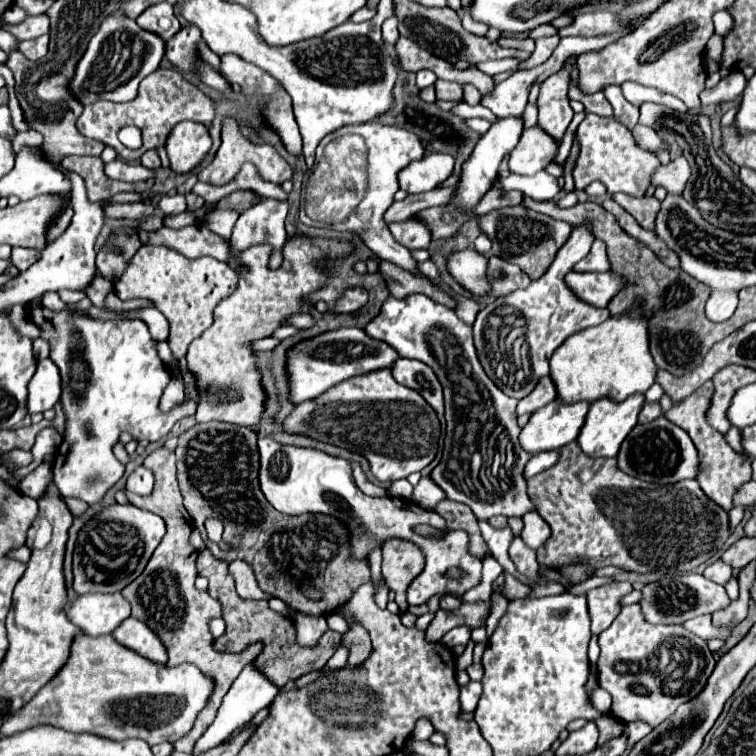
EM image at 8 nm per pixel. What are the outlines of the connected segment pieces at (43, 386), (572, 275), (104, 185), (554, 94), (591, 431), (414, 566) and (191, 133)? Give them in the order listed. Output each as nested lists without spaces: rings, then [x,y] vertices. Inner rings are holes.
[[[51,358],[39,360],[37,372],[29,382],[29,414],[53,408],[61,394],[59,368]]]
[[[569,272],[565,276],[565,284],[573,290],[573,294],[597,308],[605,308],[609,300],[619,292],[619,286],[623,284],[619,276],[613,276],[609,272],[603,274],[583,274],[583,272]]]
[[[65,156],[63,166],[67,170],[77,172],[87,186],[87,198],[91,202],[101,202],[117,192],[125,190],[127,182],[111,180],[105,174],[105,162],[99,156]]]
[[[567,68],[563,72],[557,72],[555,76],[549,76],[541,84],[539,94],[539,126],[547,130],[551,138],[559,144],[573,120],[573,110],[569,106],[569,76]]]
[[[633,394],[623,402],[613,402],[609,398],[601,398],[601,400],[593,402],[587,416],[585,416],[585,424],[581,428],[581,434],[577,438],[581,450],[591,458],[615,458],[621,442],[631,432],[631,428],[637,424],[637,414],[639,414],[643,402],[645,402],[643,394]]]
[[[387,540],[383,546],[383,578],[395,592],[395,602],[400,610],[408,608],[407,586],[423,570],[423,566],[423,554],[415,548],[415,544],[405,540]]]
[[[179,122],[171,130],[165,148],[167,148],[167,156],[169,156],[169,168],[175,174],[187,174],[209,152],[211,136],[203,124]]]

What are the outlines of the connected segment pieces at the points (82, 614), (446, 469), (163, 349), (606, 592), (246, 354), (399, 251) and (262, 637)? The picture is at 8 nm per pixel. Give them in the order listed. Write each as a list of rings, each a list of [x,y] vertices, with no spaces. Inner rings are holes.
[[[83,594],[71,604],[67,618],[83,630],[83,634],[111,634],[125,618],[129,618],[129,604],[121,594]]]
[[[411,294],[405,300],[389,296],[381,312],[363,328],[373,340],[391,344],[403,358],[431,364],[445,392],[447,436],[441,462],[433,468],[431,480],[447,498],[467,504],[479,520],[491,516],[523,516],[533,510],[527,496],[523,468],[531,458],[519,446],[515,406],[517,400],[503,394],[483,372],[473,346],[471,328],[455,312],[429,296]]]
[[[161,341],[157,343],[157,351],[159,354],[159,357],[167,364],[172,366],[175,369],[175,375],[181,375],[181,371],[179,369],[179,361],[176,360],[172,352],[169,348],[169,345],[166,341]]]
[[[611,582],[605,586],[593,588],[585,594],[593,634],[599,636],[605,628],[613,624],[615,616],[621,612],[621,598],[631,590],[633,586],[629,582]]]
[[[295,236],[291,240],[285,242],[283,246],[283,264],[277,270],[269,270],[267,262],[271,256],[271,246],[269,244],[259,244],[259,246],[251,246],[249,250],[243,252],[241,260],[249,266],[249,272],[239,276],[239,286],[237,290],[225,298],[223,302],[219,302],[219,306],[215,308],[215,322],[211,328],[207,328],[199,338],[195,338],[189,344],[189,352],[187,352],[187,368],[191,372],[195,372],[197,380],[199,380],[199,392],[201,398],[197,402],[197,422],[211,422],[211,420],[219,420],[219,422],[229,422],[229,424],[239,424],[239,426],[249,426],[255,424],[263,412],[263,388],[259,384],[259,374],[255,372],[255,364],[253,364],[253,350],[249,348],[249,340],[255,338],[265,338],[271,336],[275,328],[279,328],[281,320],[287,318],[289,314],[295,312],[309,312],[309,304],[301,304],[301,300],[305,296],[309,296],[309,292],[313,292],[315,288],[325,284],[325,276],[321,274],[321,270],[315,266],[315,262],[319,258],[337,258],[337,256],[345,256],[351,250],[349,244],[345,242],[337,242],[337,240],[321,240],[321,238],[305,238],[305,236]]]
[[[359,124],[351,129],[364,138],[368,148],[368,188],[363,200],[357,204],[355,212],[351,212],[351,216],[347,216],[347,220],[339,222],[337,230],[361,236],[361,240],[367,244],[367,248],[373,250],[373,254],[377,254],[381,260],[391,260],[391,262],[399,264],[401,268],[405,268],[407,272],[415,272],[415,276],[423,276],[419,272],[417,262],[411,256],[411,252],[407,248],[403,248],[399,242],[395,242],[389,228],[383,224],[383,212],[391,206],[393,194],[399,190],[398,173],[403,169],[403,166],[411,164],[413,160],[423,158],[423,154],[425,154],[423,144],[413,132],[407,132],[403,128],[395,128],[395,126]]]
[[[205,548],[203,552],[199,552],[197,558],[197,570],[201,576],[207,576],[209,580],[209,594],[213,598],[217,598],[221,602],[223,608],[223,620],[227,624],[225,634],[221,634],[219,638],[215,638],[215,650],[231,650],[231,652],[241,652],[247,646],[261,642],[263,650],[261,654],[253,660],[255,668],[259,668],[259,672],[263,672],[263,676],[267,676],[267,680],[271,680],[275,686],[283,686],[287,684],[287,680],[291,678],[299,678],[307,672],[313,670],[321,670],[325,666],[325,662],[335,654],[337,646],[341,644],[342,634],[327,630],[319,644],[315,648],[301,648],[295,642],[295,626],[291,620],[287,620],[285,616],[269,610],[267,600],[243,600],[237,590],[235,590],[235,582],[227,572],[227,562],[219,560],[215,556],[211,556],[211,552]]]

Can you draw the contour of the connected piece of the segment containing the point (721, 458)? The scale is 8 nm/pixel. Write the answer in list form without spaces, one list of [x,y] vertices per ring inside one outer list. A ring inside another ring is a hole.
[[[707,382],[701,388],[697,388],[691,396],[687,396],[687,400],[681,400],[681,404],[673,404],[665,412],[665,418],[669,418],[673,424],[683,428],[691,436],[691,440],[693,440],[697,452],[699,452],[699,476],[697,476],[697,482],[703,488],[703,492],[709,496],[709,500],[713,500],[725,512],[729,512],[733,508],[733,494],[739,490],[739,486],[743,486],[745,482],[751,480],[751,460],[745,460],[735,450],[731,450],[731,446],[723,440],[723,434],[713,430],[705,422],[705,412],[709,408],[711,394],[713,394],[713,384]]]

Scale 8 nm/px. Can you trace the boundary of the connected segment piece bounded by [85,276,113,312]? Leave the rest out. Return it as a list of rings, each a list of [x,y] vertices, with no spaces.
[[[97,276],[95,280],[93,280],[93,284],[85,290],[85,294],[89,296],[89,300],[99,308],[99,310],[103,310],[103,312],[109,312],[107,310],[107,306],[105,306],[105,298],[109,293],[109,290],[113,289],[113,284],[107,280],[107,278],[103,278],[103,276]]]

